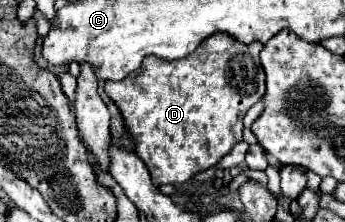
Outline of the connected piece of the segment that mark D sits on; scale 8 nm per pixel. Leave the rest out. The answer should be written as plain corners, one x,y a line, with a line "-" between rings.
213,34
201,42
189,58
181,58
181,62
165,62
163,58
149,56
137,74
129,74
129,78
121,82
105,82
105,94
117,104
125,130
135,144
135,154
149,168
155,186
191,180
195,174
217,166
221,158
243,140
243,116
265,94
265,72
259,62
261,48
261,42
247,46
231,36

